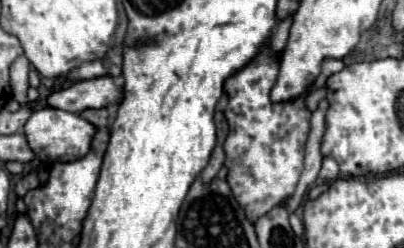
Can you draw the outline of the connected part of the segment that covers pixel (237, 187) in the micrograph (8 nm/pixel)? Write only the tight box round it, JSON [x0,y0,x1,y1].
[225,47,311,221]

